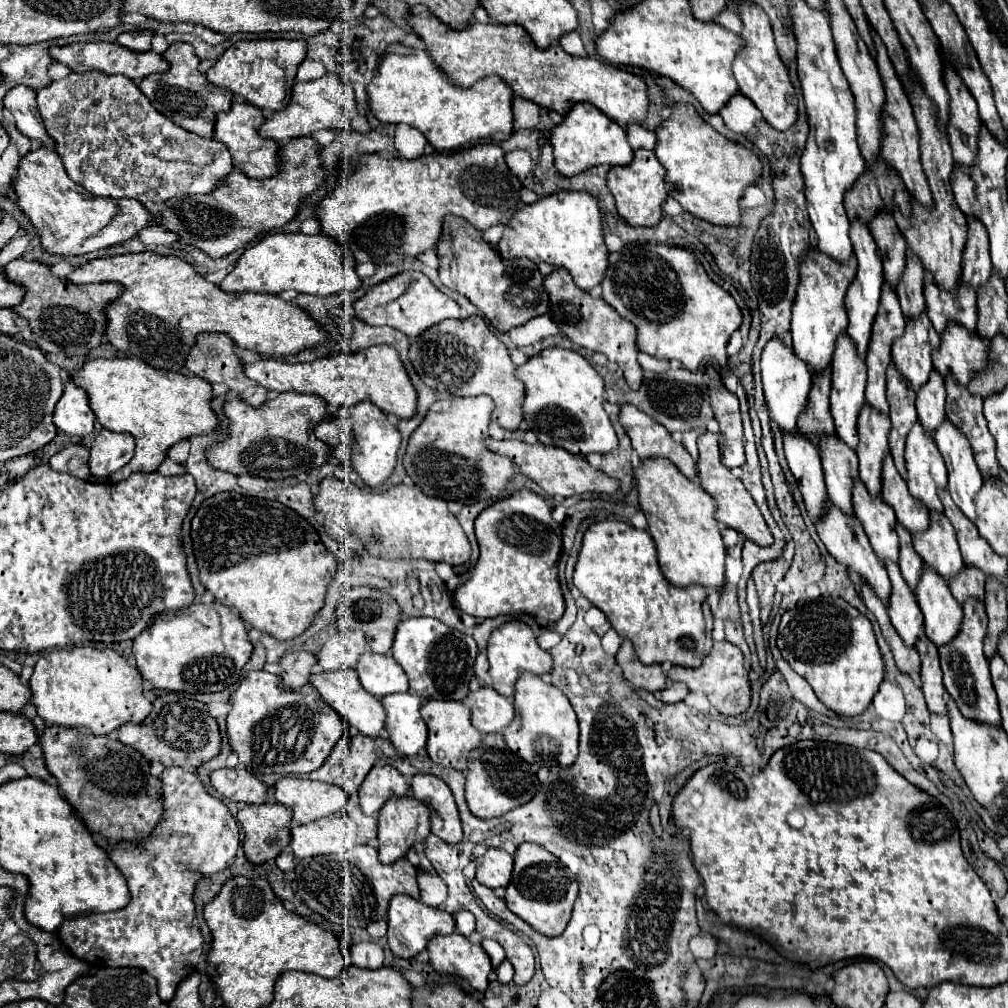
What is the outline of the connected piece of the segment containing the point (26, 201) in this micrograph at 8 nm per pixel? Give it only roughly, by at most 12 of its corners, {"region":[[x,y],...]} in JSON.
{"region":[[41,147],[13,177],[17,207],[55,255],[123,243],[149,225],[135,199],[75,185]]}

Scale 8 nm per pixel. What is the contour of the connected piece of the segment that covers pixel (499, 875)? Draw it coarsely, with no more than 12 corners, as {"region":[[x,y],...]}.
{"region":[[487,849],[475,859],[477,881],[485,887],[507,887],[513,857]]}

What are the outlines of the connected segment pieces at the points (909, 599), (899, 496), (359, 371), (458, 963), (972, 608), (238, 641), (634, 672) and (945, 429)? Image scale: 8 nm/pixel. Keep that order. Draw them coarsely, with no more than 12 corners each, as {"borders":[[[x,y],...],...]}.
{"borders":[[[885,563],[891,579],[889,617],[907,645],[923,633],[923,613],[899,565]],[[891,455],[883,459],[881,497],[911,533],[929,527],[929,511],[909,493]],[[389,345],[311,363],[243,363],[257,385],[371,401],[401,419],[415,389]],[[461,933],[435,935],[429,961],[473,989],[489,985],[491,961]],[[963,603],[959,633],[939,647],[959,711],[999,725],[983,655],[985,605]],[[217,601],[161,613],[133,639],[157,689],[215,693],[253,645]],[[631,641],[621,643],[617,665],[637,689],[657,693],[667,677],[657,663],[643,665]],[[943,421],[935,443],[947,463],[949,493],[975,521],[983,485],[969,439]]]}

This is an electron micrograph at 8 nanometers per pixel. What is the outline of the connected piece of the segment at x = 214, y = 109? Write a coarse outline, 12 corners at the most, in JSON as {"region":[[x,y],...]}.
{"region":[[189,43],[139,87],[179,127],[213,137],[233,93],[207,81]]}

